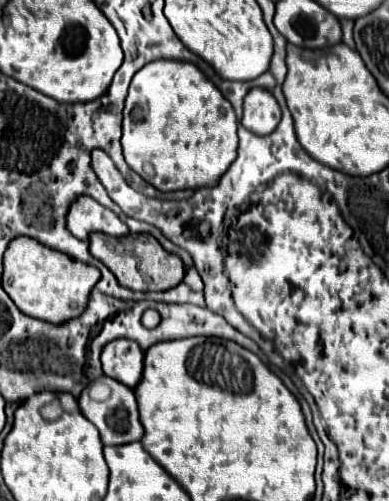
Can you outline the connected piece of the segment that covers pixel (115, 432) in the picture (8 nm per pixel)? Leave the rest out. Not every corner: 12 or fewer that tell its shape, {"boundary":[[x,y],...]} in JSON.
{"boundary":[[102,376],[112,388],[104,402],[84,390],[82,414],[98,428],[104,446],[138,442],[134,390]]}

